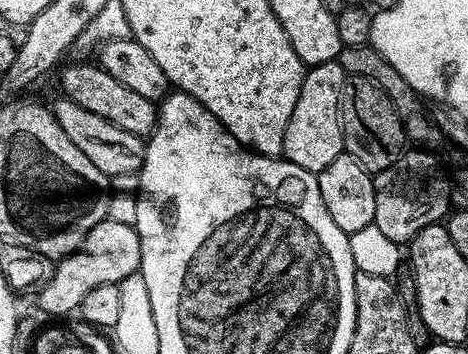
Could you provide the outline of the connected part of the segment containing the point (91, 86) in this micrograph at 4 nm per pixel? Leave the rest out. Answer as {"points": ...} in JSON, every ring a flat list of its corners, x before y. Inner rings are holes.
{"points":[[74,63,71,67,63,66,62,91,65,98,71,99,80,109,88,109,88,113,96,113,96,117,104,117,104,121,112,121,112,125,120,125,128,133,139,137,149,137,158,124,158,107,155,100,140,97,128,85,120,85,116,77,111,77,107,71,97,65,89,67,86,63]]}

